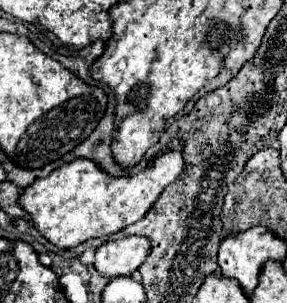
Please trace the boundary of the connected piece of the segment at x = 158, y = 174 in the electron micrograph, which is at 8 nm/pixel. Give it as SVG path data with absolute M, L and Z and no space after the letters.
M175 139L165 153L131 177L111 177L101 171L95 161L75 159L25 187L19 195L19 205L29 213L33 227L37 227L37 231L59 249L77 247L93 237L113 235L143 219L159 193L179 177L183 171L183 157L177 153L179 145L179 139Z

